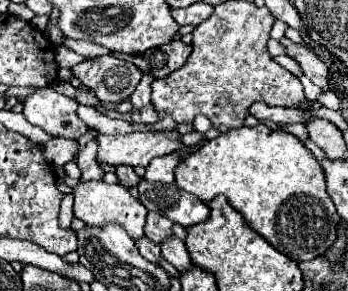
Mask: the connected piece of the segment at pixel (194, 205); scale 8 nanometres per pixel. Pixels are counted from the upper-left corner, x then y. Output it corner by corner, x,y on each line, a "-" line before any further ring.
142,180
138,184
138,192
140,202
150,212
160,212
184,228
206,222
210,216
210,208
206,202
176,188
174,184
150,184

